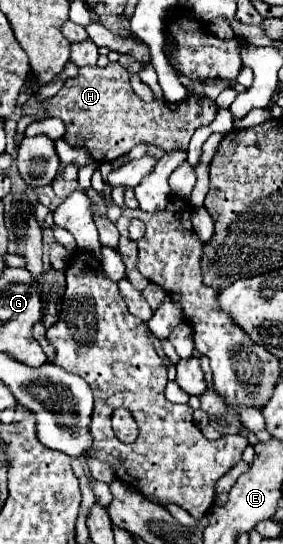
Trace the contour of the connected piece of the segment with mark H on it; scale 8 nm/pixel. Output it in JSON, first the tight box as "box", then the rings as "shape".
{"box":[23,63,219,161],"shape":[[[109,63],[107,67],[81,67],[77,77],[69,79],[57,97],[49,99],[45,105],[37,105],[33,97],[23,105],[23,113],[47,111],[51,117],[59,117],[65,127],[65,141],[71,147],[85,147],[95,161],[115,161],[117,157],[129,153],[135,145],[147,143],[165,149],[167,153],[189,147],[189,139],[197,127],[209,125],[219,107],[213,99],[192,95],[181,102],[178,110],[171,111],[167,103],[145,103],[141,101],[129,83],[129,73],[119,63]]]}

